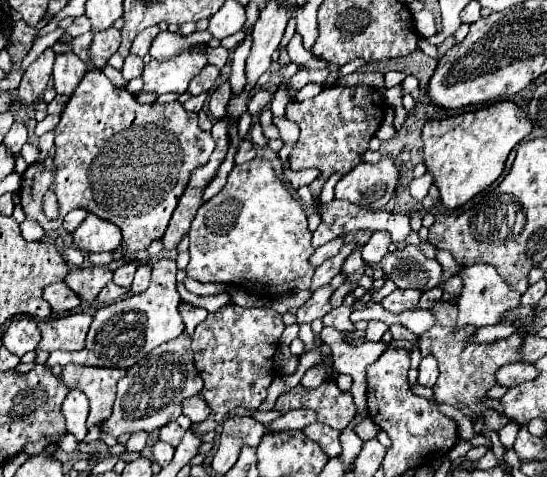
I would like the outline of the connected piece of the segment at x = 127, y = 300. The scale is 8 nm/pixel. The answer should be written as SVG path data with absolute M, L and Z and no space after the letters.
M160 259L152 265L152 281L148 289L140 295L128 295L96 311L90 325L84 351L52 351L48 365L92 365L92 367L122 367L130 369L140 359L144 359L154 347L176 339L184 333L184 323L180 317L182 299L176 291L176 263L170 259Z

